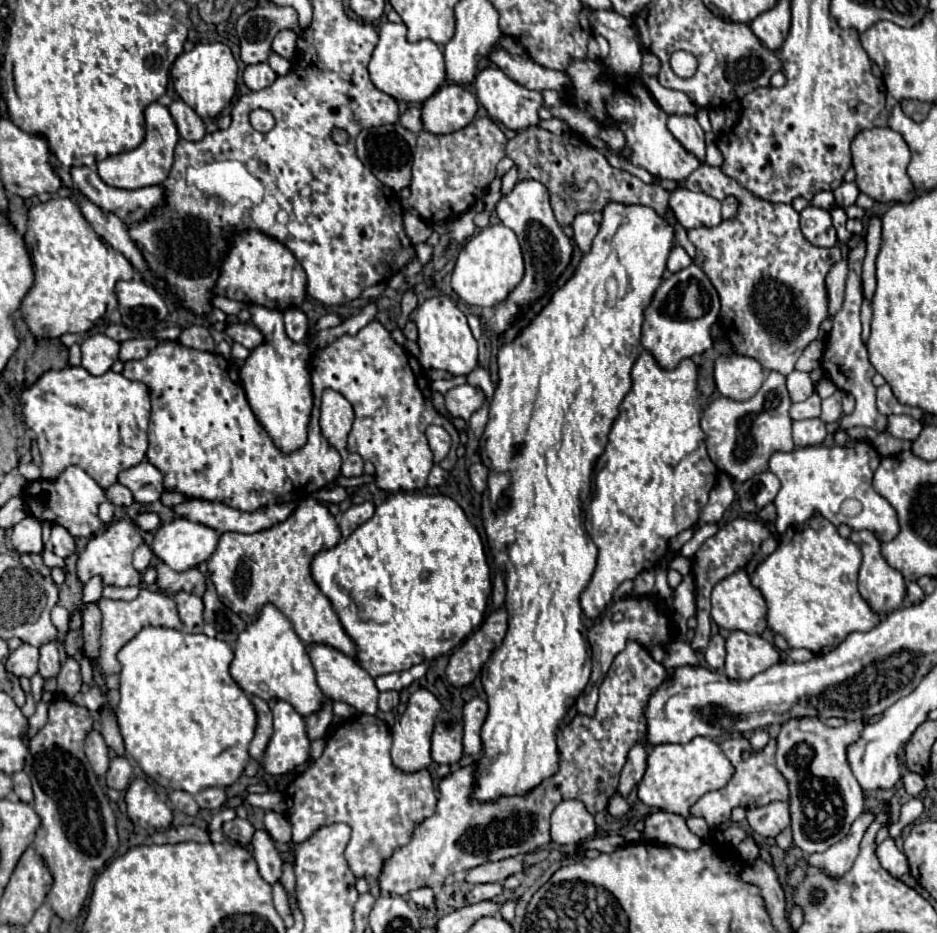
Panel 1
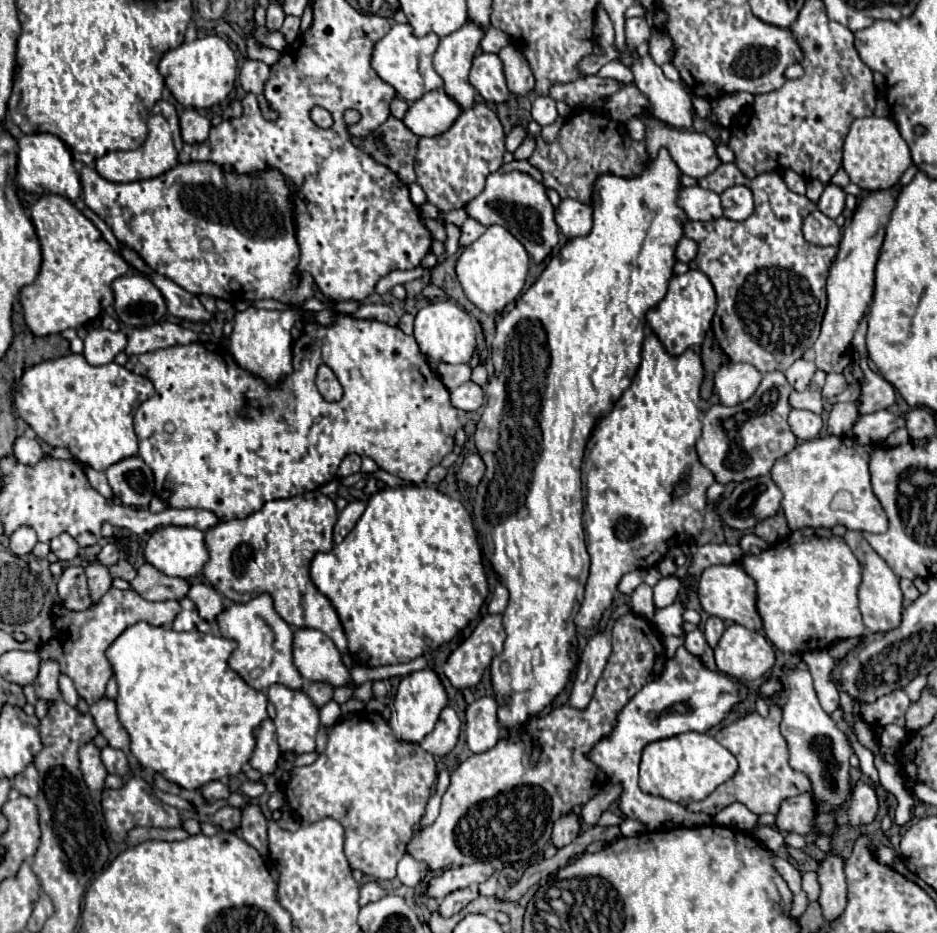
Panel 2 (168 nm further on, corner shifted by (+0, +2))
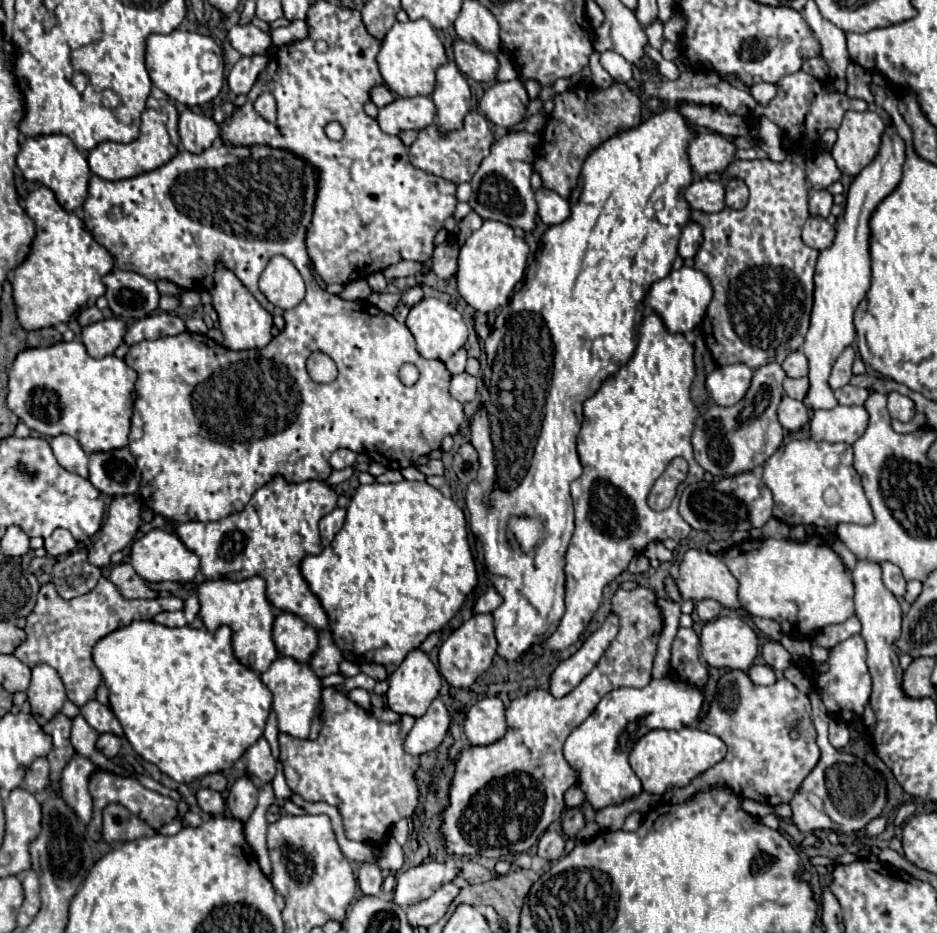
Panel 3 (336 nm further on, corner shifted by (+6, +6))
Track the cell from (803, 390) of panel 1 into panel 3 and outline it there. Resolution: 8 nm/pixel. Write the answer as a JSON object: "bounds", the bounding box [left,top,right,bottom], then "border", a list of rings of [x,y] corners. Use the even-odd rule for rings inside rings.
{"bounds":[782,350,808,378],"border":[[[802,350],[790,352],[790,354],[786,356],[786,360],[782,362],[782,368],[784,368],[784,372],[786,372],[790,378],[808,376],[808,360],[806,360],[806,356],[804,356]]]}

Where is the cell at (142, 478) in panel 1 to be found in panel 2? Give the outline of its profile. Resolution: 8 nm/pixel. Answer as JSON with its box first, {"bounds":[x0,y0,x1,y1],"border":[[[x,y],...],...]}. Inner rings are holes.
{"bounds":[106,456,154,508],"border":[[[132,456],[112,464],[106,470],[108,482],[114,490],[114,496],[122,500],[126,506],[146,508],[154,498],[154,478],[152,470],[140,456]]]}

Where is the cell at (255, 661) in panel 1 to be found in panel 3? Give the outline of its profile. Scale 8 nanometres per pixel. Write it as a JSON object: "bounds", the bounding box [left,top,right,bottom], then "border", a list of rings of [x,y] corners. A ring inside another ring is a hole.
{"bounds":[196,576,278,672],"border":[[[252,576],[242,582],[232,582],[228,578],[204,580],[196,588],[200,602],[200,616],[208,632],[218,630],[222,624],[228,624],[234,630],[234,654],[236,658],[256,672],[264,672],[272,660],[276,660],[278,652],[272,640],[272,624],[274,610],[266,598],[264,580],[260,576]]]}

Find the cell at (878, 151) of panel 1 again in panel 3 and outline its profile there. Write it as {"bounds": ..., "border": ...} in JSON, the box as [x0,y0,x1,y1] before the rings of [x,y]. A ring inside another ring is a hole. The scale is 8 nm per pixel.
{"bounds":[830,110,884,176],"border":[[[848,110],[842,118],[840,128],[836,130],[838,138],[830,150],[838,170],[848,176],[856,176],[864,166],[868,166],[872,162],[872,156],[876,156],[876,148],[880,148],[880,132],[884,132],[884,120],[876,112]]]}

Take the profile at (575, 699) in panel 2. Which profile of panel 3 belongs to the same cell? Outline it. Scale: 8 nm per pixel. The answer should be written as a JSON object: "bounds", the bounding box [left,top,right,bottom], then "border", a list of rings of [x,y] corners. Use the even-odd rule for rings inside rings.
{"bounds":[550,614,618,698],"border":[[[610,614],[606,622],[586,638],[586,642],[576,654],[572,654],[570,658],[562,660],[556,666],[556,670],[550,676],[550,694],[560,698],[566,696],[572,688],[576,688],[576,684],[580,684],[580,680],[584,680],[584,676],[588,676],[588,672],[602,658],[604,650],[610,646],[616,634],[618,634],[618,618]]]}

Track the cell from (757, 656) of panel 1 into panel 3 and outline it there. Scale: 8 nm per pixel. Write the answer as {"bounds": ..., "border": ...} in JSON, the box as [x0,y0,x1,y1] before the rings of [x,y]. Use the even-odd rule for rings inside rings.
{"bounds":[700,616,758,670],"border":[[[718,616],[700,632],[700,654],[716,668],[748,670],[758,654],[756,632],[738,616]]]}

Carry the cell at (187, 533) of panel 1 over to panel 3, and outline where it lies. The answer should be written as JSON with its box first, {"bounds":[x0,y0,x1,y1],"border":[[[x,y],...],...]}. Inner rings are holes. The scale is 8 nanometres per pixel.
{"bounds":[130,530,200,584],"border":[[[150,530],[148,534],[144,534],[140,540],[136,540],[132,544],[132,552],[130,552],[130,564],[136,570],[136,574],[144,580],[150,582],[164,582],[164,580],[172,580],[172,582],[180,582],[180,584],[188,584],[194,580],[194,576],[200,570],[200,558],[190,552],[176,534],[172,532],[164,532],[164,530]]]}

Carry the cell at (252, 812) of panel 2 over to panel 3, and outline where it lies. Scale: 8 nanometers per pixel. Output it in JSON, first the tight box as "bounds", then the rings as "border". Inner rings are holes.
{"bounds":[226,776,258,822],"border":[[[242,776],[232,784],[226,802],[228,802],[228,808],[230,808],[232,816],[246,822],[256,808],[258,788],[254,786],[254,782],[248,776]]]}

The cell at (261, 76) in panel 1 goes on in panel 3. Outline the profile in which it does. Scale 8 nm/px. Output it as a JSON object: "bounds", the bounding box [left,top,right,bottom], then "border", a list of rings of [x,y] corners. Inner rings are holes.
{"bounds":[228,56,268,96],"border":[[[242,56],[234,68],[228,74],[228,86],[230,90],[238,96],[238,94],[248,94],[250,88],[254,86],[258,74],[266,68],[268,58],[266,56]]]}

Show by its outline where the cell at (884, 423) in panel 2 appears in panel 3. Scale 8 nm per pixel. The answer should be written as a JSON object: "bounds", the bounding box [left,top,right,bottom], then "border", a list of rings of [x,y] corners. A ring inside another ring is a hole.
{"bounds":[810,406,868,444],"border":[[[836,406],[832,410],[816,410],[810,420],[810,438],[816,442],[846,442],[854,444],[868,426],[868,412],[864,406],[848,408]]]}

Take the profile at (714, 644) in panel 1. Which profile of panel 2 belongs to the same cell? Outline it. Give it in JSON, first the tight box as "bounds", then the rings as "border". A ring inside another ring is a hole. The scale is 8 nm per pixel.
{"bounds":[704,616,724,648],"border":[[[710,616],[708,622],[706,622],[706,626],[704,626],[704,636],[706,636],[708,646],[710,646],[710,648],[716,648],[722,634],[724,634],[724,622],[722,622],[720,618]]]}

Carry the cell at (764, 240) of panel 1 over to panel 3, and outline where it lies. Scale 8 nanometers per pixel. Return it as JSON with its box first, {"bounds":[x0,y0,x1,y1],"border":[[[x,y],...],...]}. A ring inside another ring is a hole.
{"bounds":[692,152,818,370],"border":[[[788,152],[784,162],[774,160],[734,160],[722,178],[742,178],[750,190],[748,204],[742,210],[724,208],[716,214],[694,212],[692,220],[704,226],[704,242],[694,258],[694,266],[702,270],[712,288],[714,298],[702,320],[702,334],[718,366],[746,364],[756,370],[768,362],[784,362],[784,358],[798,350],[808,332],[814,292],[814,266],[818,252],[808,248],[800,238],[800,228],[808,220],[808,182],[804,172],[804,156]]]}

